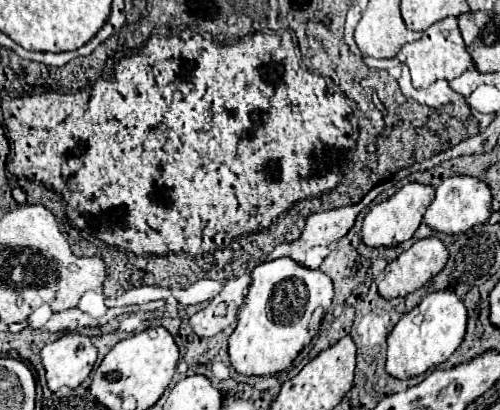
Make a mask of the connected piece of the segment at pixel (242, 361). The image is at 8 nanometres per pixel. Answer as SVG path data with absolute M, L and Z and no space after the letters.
M290 258L262 262L252 272L250 292L238 310L238 326L228 338L234 370L244 376L266 376L286 370L318 332L318 320L334 298L332 280L322 270L308 270Z

